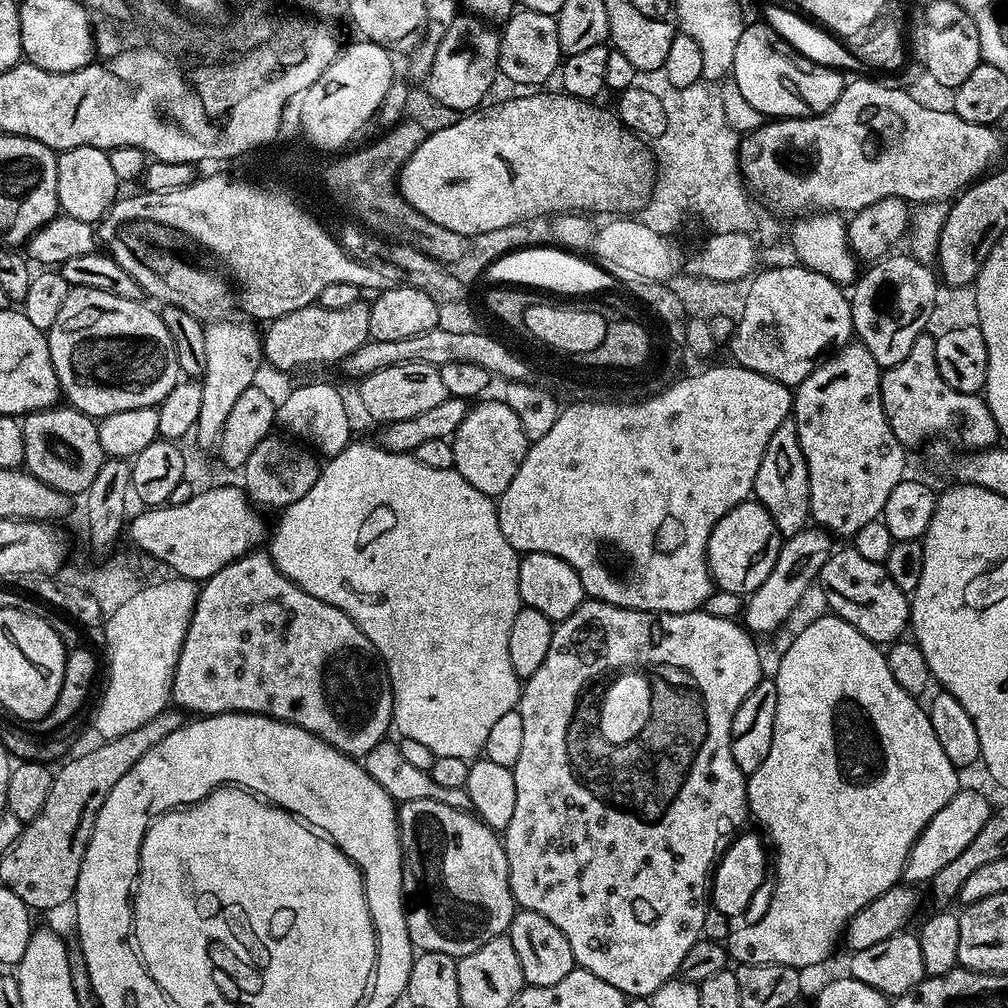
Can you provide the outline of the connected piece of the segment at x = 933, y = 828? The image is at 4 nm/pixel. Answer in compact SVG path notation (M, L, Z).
M968 786L961 787L960 791L954 794L954 798L950 798L950 802L946 802L946 806L942 806L942 810L934 814L934 818L930 818L922 834L918 834L906 858L903 883L909 886L921 886L920 884L927 885L931 882L934 874L938 874L938 870L942 870L954 858L958 858L958 854L962 854L962 850L966 850L970 842L974 842L978 830L986 826L986 818L990 818L993 811L994 804L991 804L982 793L975 792Z

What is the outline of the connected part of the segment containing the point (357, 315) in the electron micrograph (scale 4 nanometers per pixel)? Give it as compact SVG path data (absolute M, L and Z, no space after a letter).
M363 299L354 302L354 306L346 306L343 310L326 310L318 302L306 306L302 310L294 310L276 320L263 329L262 343L264 360L272 363L280 372L288 372L291 368L308 368L311 364L339 365L358 346L362 346L370 338L370 307Z

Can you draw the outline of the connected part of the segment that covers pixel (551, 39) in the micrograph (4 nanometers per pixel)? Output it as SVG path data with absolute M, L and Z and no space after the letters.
M521 7L503 21L502 28L504 30L499 33L499 74L527 86L547 85L547 80L557 75L562 63L562 53L558 46L558 22L555 16Z

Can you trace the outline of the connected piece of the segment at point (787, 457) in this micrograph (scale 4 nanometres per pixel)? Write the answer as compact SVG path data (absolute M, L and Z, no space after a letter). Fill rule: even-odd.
M795 419L784 420L782 426L774 430L770 442L766 442L766 454L762 454L762 466L758 466L758 474L754 478L752 491L754 498L770 514L770 518L774 518L774 526L779 530L781 537L796 535L809 523L808 467L806 458L802 454L802 446L798 442Z

